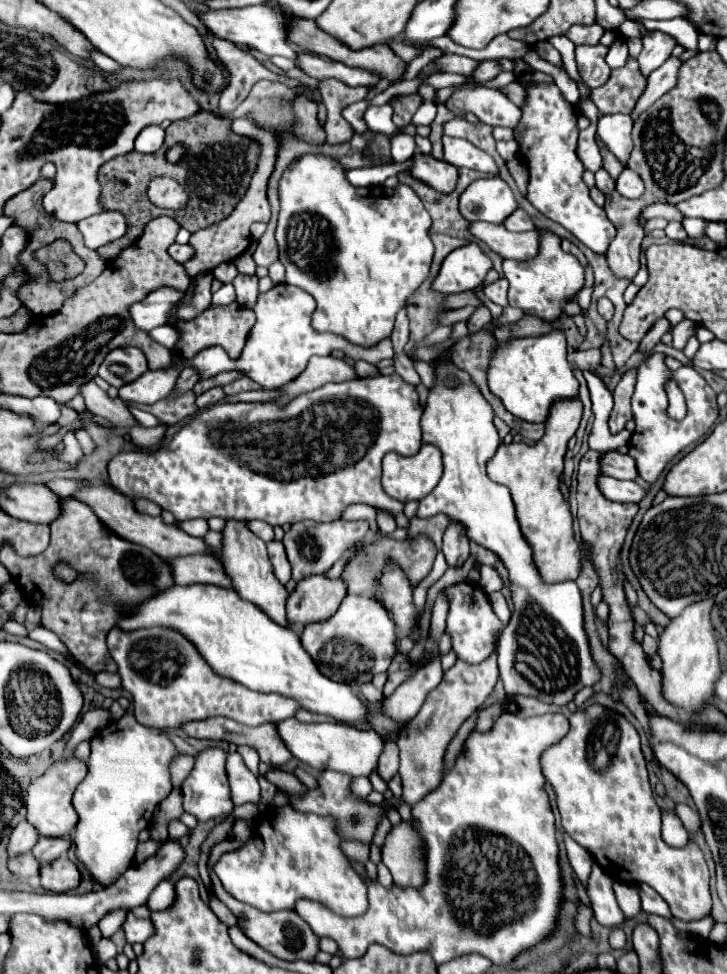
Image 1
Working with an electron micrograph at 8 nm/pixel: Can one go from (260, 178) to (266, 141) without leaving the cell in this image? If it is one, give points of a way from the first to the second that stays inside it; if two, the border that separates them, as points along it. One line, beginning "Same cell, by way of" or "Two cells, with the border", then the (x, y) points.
Same cell, by way of (267, 159)

